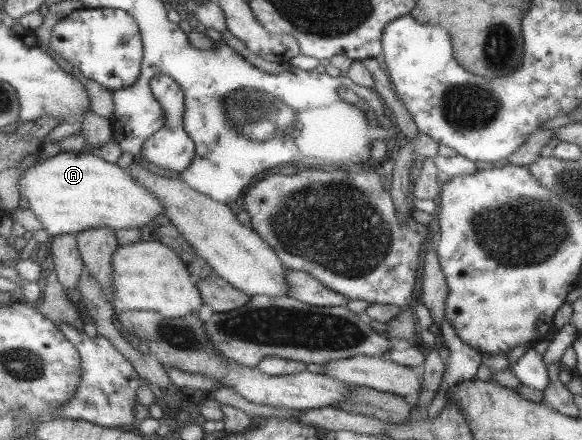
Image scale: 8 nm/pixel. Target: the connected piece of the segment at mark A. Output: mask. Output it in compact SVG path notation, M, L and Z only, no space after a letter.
M84 150L78 152L60 151L57 155L49 157L43 162L27 168L19 178L19 194L23 194L29 202L29 208L42 222L43 229L50 237L61 234L81 232L87 228L99 228L99 226L113 228L138 228L142 230L149 222L153 222L157 216L164 218L165 211L159 199L155 199L151 192L143 185L139 185L137 179L133 179L129 168L122 168L117 163L105 161L99 153L87 153Z

